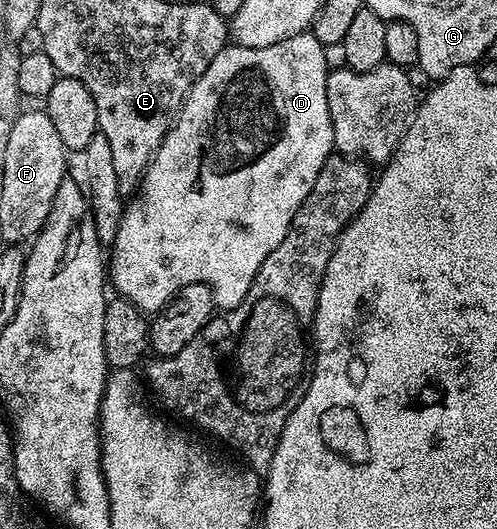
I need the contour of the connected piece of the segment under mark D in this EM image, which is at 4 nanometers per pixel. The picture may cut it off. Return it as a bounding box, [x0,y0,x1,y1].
[108,31,334,313]

